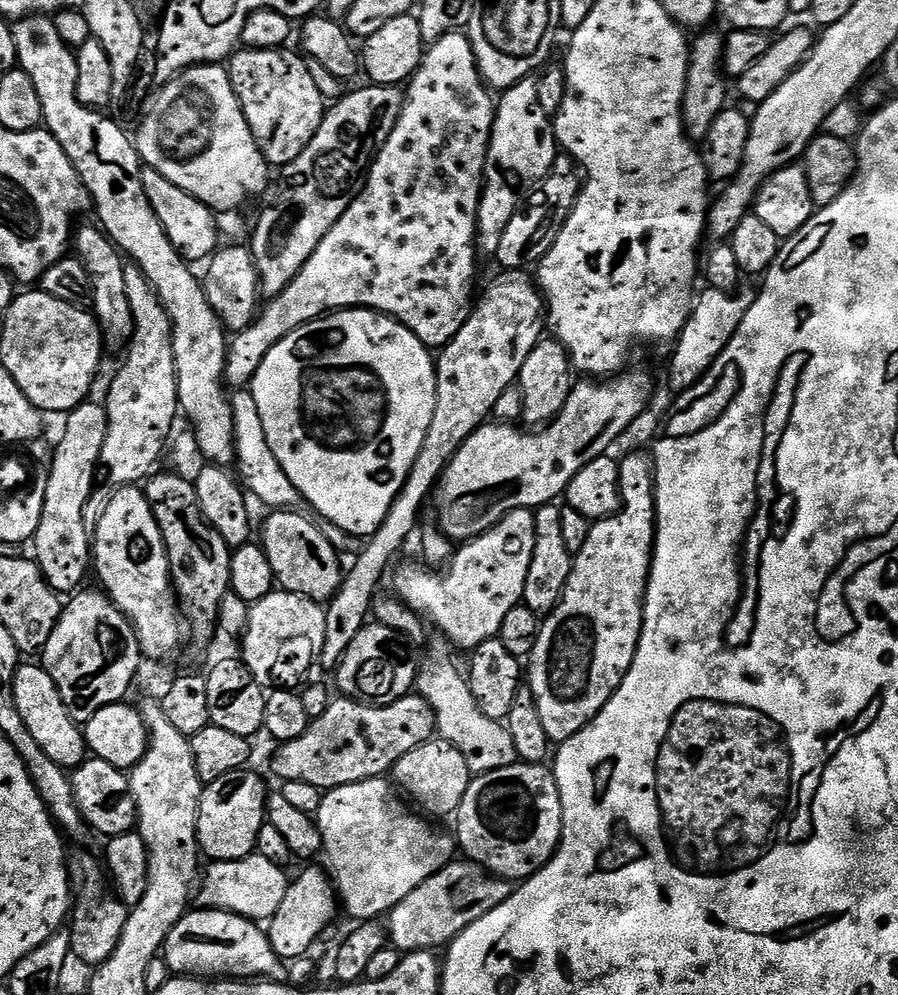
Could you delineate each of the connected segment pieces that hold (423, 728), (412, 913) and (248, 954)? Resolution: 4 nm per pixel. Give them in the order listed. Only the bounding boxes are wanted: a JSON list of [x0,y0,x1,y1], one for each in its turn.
[[272,694,435,790],[386,863,514,953],[162,908,285,978]]

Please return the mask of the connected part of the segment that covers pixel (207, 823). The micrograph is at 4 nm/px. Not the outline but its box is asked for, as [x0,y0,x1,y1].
[196,770,270,861]

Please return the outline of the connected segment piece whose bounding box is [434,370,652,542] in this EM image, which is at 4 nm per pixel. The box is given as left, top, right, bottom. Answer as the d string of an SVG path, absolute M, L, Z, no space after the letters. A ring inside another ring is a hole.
M625 370L603 382L573 383L572 392L566 398L566 406L562 406L560 413L543 430L524 430L528 432L520 433L519 427L510 424L481 424L456 451L434 489L434 520L440 530L453 542L467 542L483 532L489 532L499 520L514 510L535 510L544 504L559 501L567 493L574 474L578 474L584 464L605 455L609 451L608 447L643 414L652 396L652 380L644 372L632 371Z

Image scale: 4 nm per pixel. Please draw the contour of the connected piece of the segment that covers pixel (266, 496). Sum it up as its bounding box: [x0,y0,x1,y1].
[230,391,310,513]

